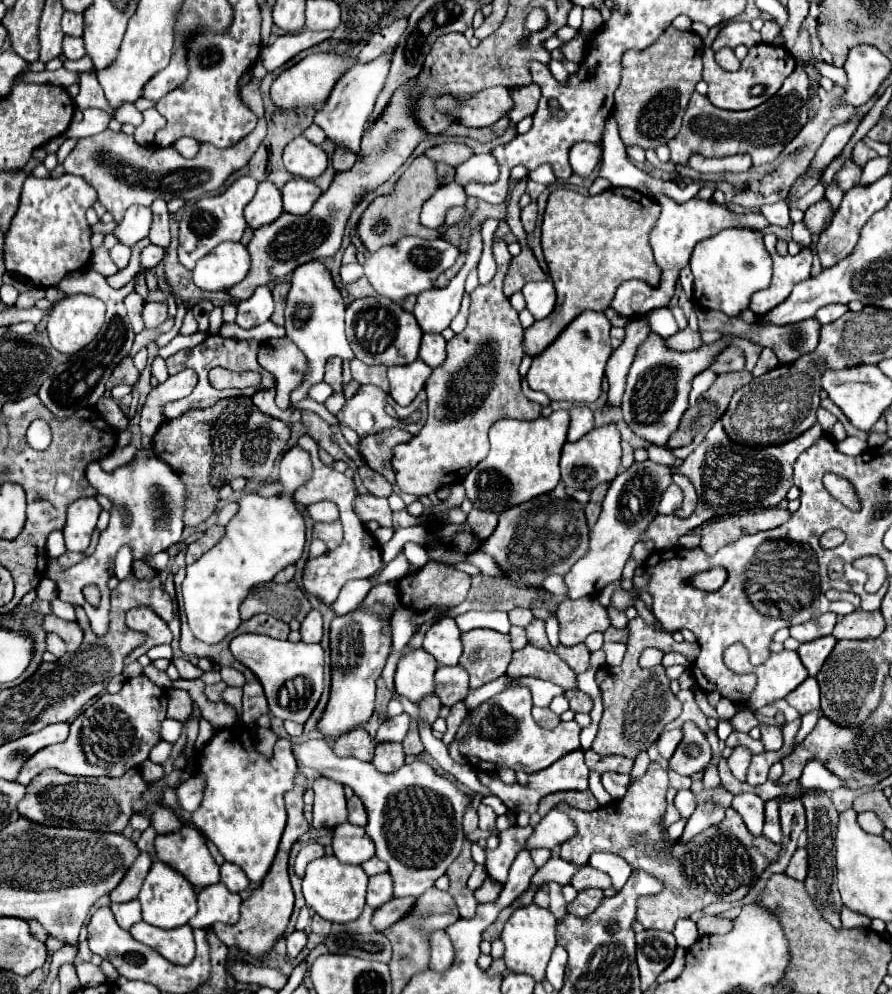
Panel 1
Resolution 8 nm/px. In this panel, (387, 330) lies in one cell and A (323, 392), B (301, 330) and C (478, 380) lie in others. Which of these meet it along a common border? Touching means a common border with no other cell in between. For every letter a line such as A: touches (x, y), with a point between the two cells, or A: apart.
A: apart
B: touches (345, 333)
C: apart

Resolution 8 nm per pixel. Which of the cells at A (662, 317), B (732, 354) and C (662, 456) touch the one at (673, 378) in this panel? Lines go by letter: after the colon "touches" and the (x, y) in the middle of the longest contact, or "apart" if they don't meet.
A: touches (657, 334)
B: touches (716, 354)
C: touches (658, 445)

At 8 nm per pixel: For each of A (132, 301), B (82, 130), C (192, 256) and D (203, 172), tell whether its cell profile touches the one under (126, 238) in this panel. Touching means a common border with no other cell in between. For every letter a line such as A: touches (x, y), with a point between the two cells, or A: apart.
A: apart
B: apart
C: apart
D: touches (129, 207)

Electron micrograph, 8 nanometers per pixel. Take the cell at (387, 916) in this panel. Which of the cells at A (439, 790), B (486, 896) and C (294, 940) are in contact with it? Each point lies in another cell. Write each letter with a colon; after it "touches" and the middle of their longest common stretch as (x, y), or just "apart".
A: touches (404, 896)
B: apart
C: apart

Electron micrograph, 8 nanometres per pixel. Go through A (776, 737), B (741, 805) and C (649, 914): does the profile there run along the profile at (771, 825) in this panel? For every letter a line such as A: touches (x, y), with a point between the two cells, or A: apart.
A: apart
B: touches (764, 819)
C: touches (770, 840)

